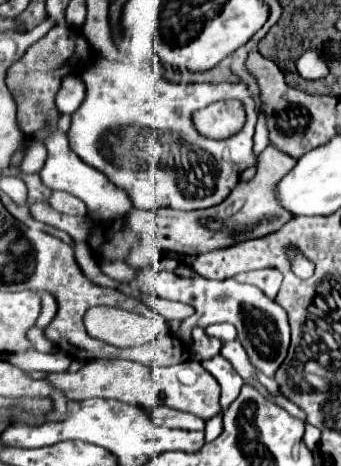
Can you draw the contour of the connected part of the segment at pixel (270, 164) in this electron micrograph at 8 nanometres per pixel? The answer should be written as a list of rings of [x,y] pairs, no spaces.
[[[268,143],[268,147],[260,153],[256,177],[250,183],[238,183],[226,201],[204,211],[138,211],[138,233],[140,229],[144,229],[144,233],[150,231],[154,235],[154,245],[160,251],[174,251],[192,257],[208,253],[212,249],[230,247],[244,239],[256,239],[274,233],[294,217],[276,201],[276,185],[286,173],[294,169],[296,161],[298,159],[280,153],[278,149],[274,149],[272,143]]]

